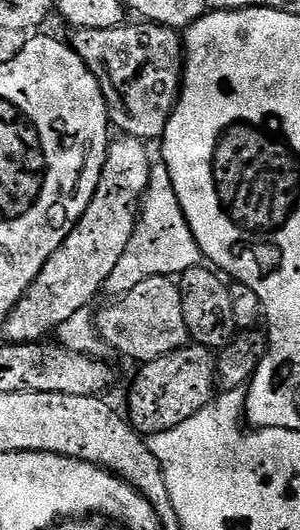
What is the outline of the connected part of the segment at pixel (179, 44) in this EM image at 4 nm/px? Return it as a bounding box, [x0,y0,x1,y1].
[69,21,185,141]

